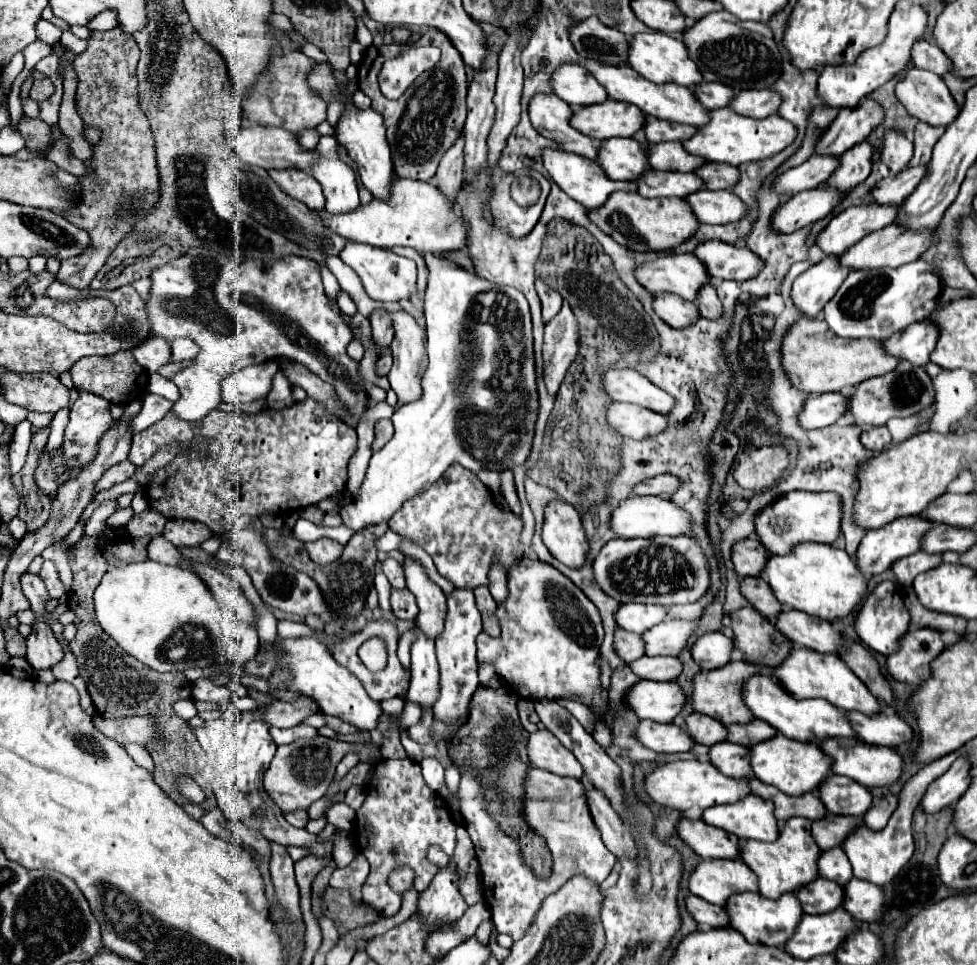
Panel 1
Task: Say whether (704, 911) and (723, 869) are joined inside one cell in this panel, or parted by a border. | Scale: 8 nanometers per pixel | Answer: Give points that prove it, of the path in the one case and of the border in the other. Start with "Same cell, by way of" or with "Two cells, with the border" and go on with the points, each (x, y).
Two cells, with the border (691, 894), (701, 897), (703, 900), (711, 902), (711, 904), (716, 904), (717, 906), (724, 907)

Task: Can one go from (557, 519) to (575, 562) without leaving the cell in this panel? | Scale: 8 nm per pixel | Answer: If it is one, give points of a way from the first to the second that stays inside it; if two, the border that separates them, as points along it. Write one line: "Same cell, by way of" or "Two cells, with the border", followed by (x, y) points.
Same cell, by way of (572, 538)

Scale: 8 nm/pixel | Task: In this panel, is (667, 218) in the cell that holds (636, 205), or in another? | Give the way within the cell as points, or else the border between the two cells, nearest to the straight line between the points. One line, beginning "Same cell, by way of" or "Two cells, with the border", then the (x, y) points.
Same cell, by way of (651, 216)

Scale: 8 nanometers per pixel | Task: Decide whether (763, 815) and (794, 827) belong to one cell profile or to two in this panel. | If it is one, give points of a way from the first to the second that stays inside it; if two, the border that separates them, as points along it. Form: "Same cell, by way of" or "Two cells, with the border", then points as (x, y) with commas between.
Two cells, with the border (741, 842), (745, 840), (758, 840), (766, 843), (774, 842), (779, 837), (781, 824)

